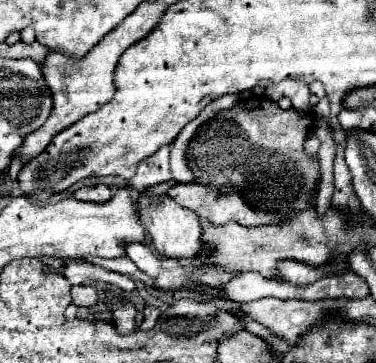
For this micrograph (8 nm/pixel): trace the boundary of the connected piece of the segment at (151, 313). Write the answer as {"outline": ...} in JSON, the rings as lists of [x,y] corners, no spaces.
{"outline":[[[147,306],[145,310],[143,310],[143,314],[145,314],[145,320],[143,320],[143,324],[139,326],[139,330],[151,330],[153,326],[155,326],[155,322],[157,322],[157,318],[159,318],[159,310],[155,308],[155,306]]]}

